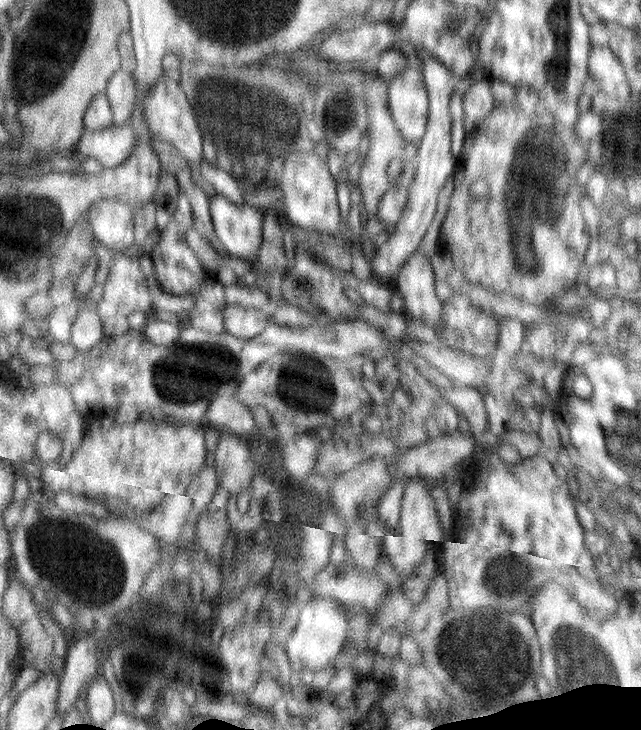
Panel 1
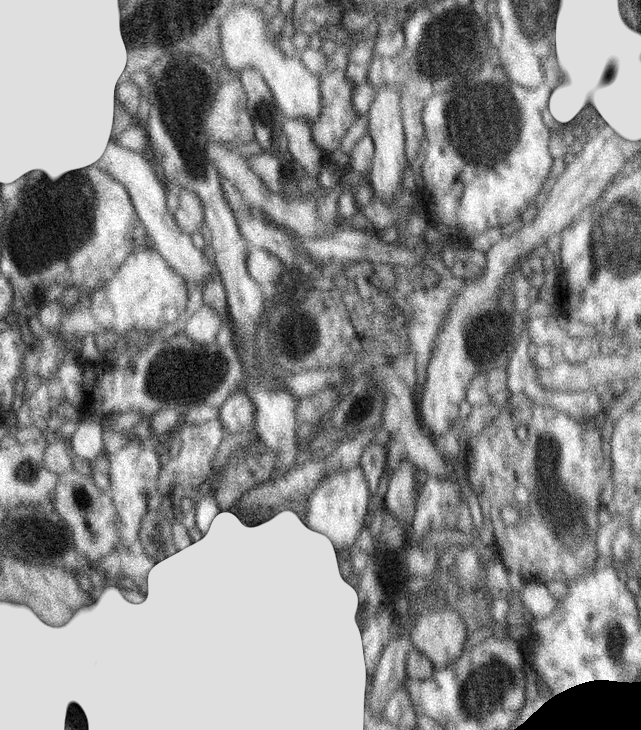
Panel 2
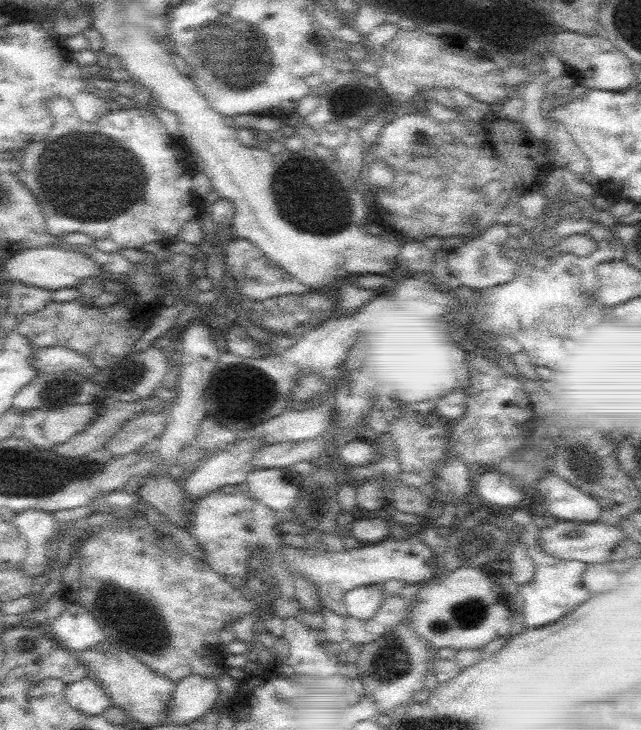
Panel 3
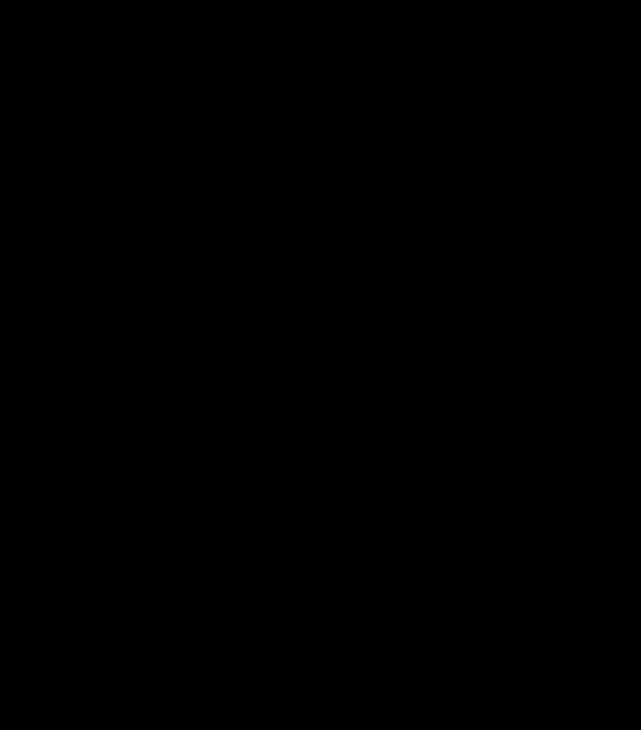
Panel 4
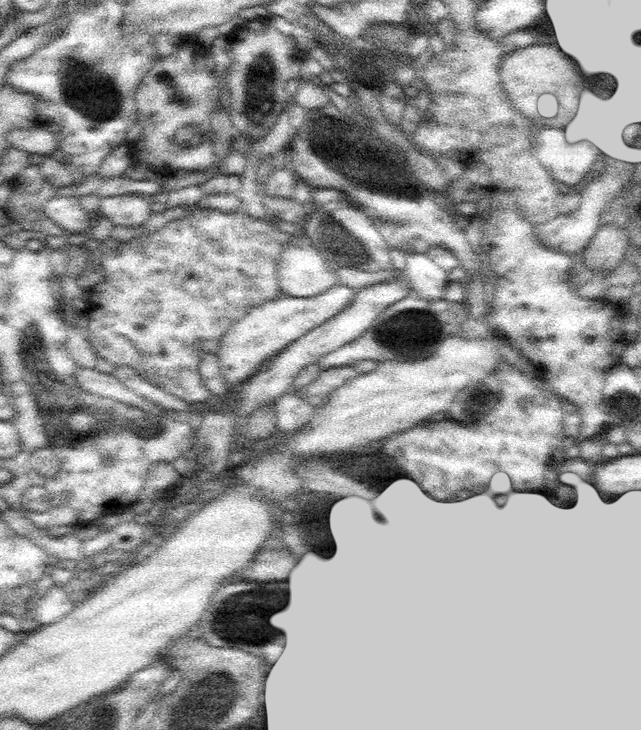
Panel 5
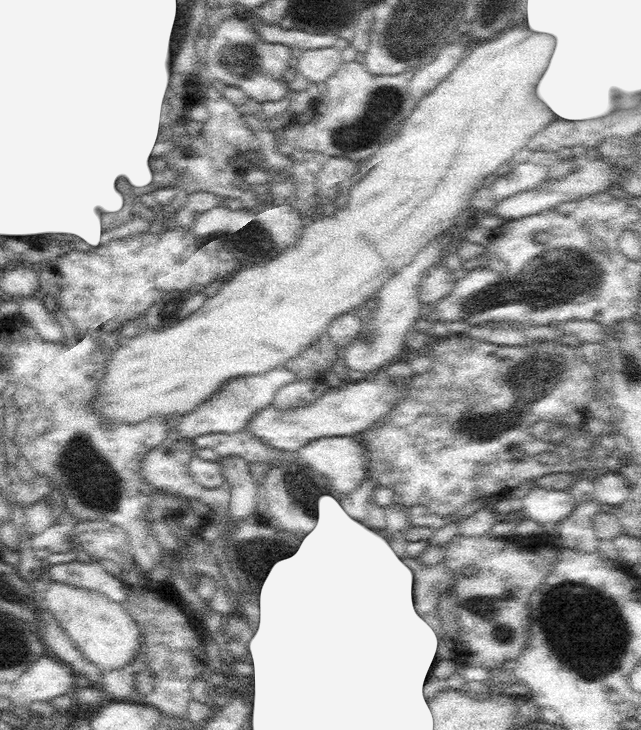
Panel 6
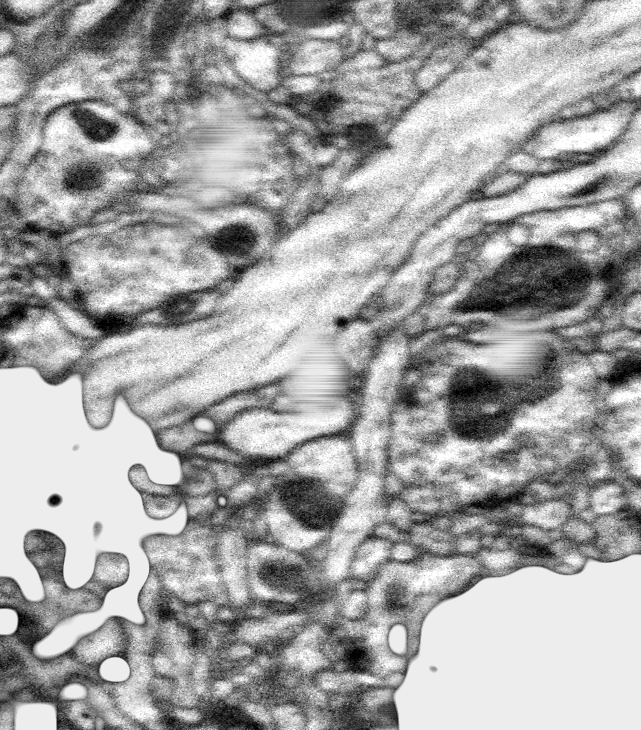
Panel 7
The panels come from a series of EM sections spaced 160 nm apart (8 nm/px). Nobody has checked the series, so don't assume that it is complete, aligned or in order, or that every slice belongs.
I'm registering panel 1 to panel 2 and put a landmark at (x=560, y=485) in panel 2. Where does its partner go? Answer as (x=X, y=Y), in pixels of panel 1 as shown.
(x=534, y=217)

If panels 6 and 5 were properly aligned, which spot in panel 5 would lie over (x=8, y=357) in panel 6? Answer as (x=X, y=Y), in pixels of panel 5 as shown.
(x=610, y=406)

